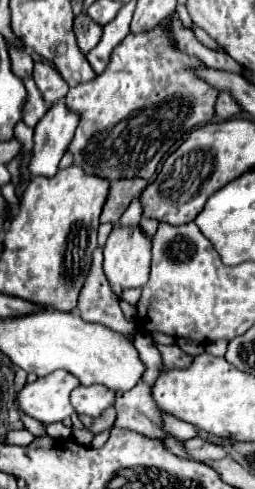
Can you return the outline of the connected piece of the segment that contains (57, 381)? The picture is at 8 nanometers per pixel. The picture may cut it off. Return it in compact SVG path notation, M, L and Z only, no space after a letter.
M52 371L26 383L16 393L16 405L24 415L30 415L42 423L64 421L72 415L70 391L78 387L78 379L68 371Z

